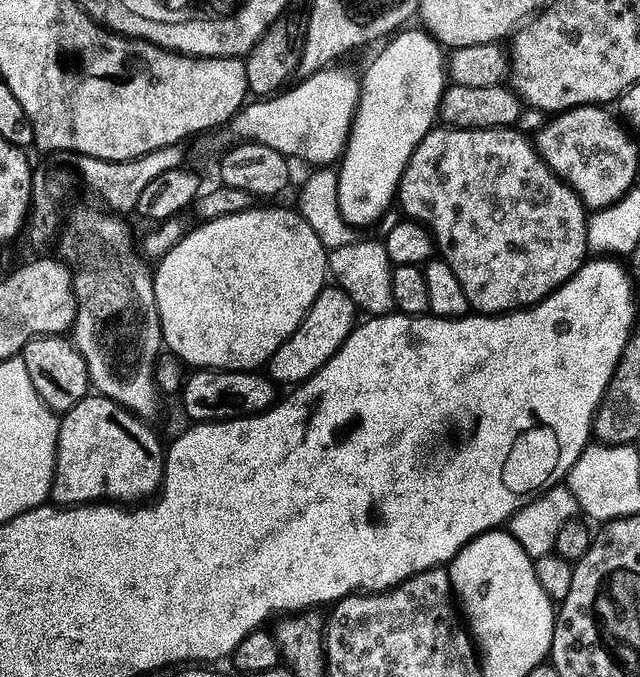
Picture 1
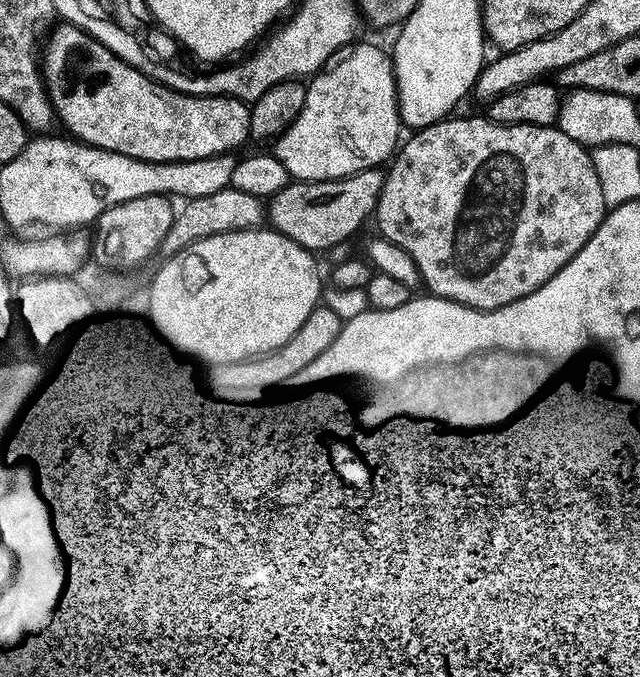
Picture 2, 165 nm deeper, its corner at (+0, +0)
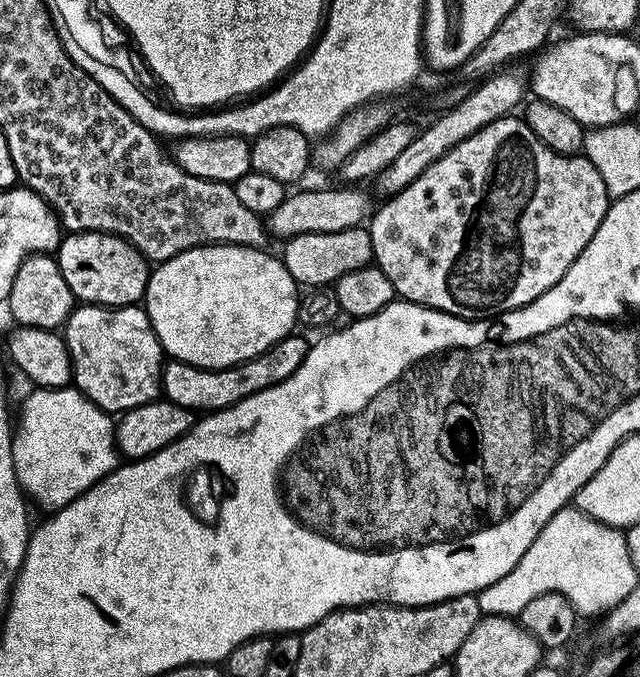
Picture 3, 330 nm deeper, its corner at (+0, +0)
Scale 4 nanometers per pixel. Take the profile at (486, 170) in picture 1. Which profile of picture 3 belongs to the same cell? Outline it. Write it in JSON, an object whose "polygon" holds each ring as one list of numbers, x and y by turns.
{"polygon":[[516,119,499,120,486,126,478,134,474,134,474,138,466,138,466,142,454,146,450,154,438,158,438,162,434,162,434,166,430,166,430,170,426,170,426,174,422,174,418,182,406,186,406,190,402,190,398,195,385,199,384,205,381,208,379,205,375,209,370,220,374,264,382,270,382,274,386,274,386,278,390,278,390,283,393,284,396,295,401,301,420,304,424,308,433,308,436,312,445,312,463,320,499,318,505,316,507,312,522,310,538,302,542,294,546,294,554,286,558,286,562,278,566,278,570,266,574,266,574,262,578,262,586,246,594,242,594,234,598,234,610,207,610,197,606,190,606,182,602,182,602,174,598,174,594,162,590,162,583,154,563,156,550,150,550,146,542,143,534,134,534,130,530,130,528,123,523,119]]}

